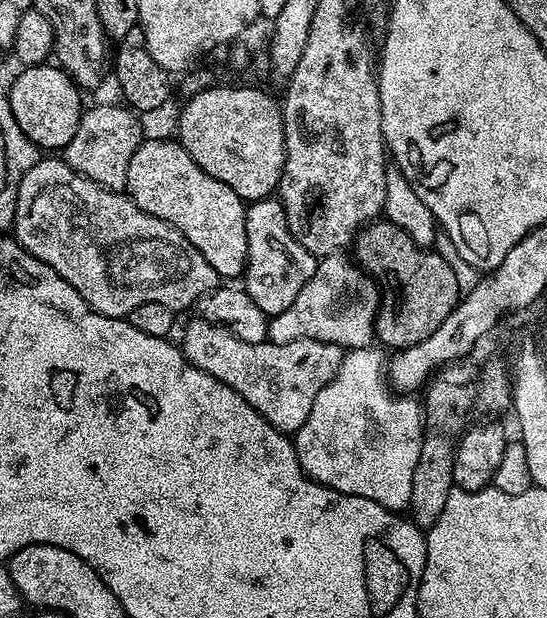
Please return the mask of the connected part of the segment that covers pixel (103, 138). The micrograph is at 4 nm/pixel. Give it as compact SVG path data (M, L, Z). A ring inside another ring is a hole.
M114 104L87 107L80 118L76 134L72 134L72 142L68 142L64 149L64 159L68 166L72 166L72 170L76 170L84 178L96 182L110 192L125 193L128 162L132 162L132 154L136 154L144 133L138 125L139 117L129 107L121 107L117 108Z

